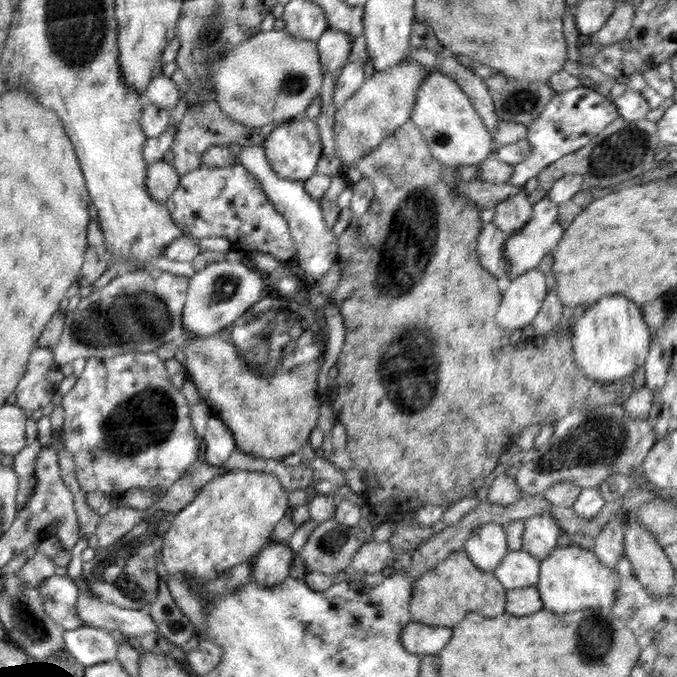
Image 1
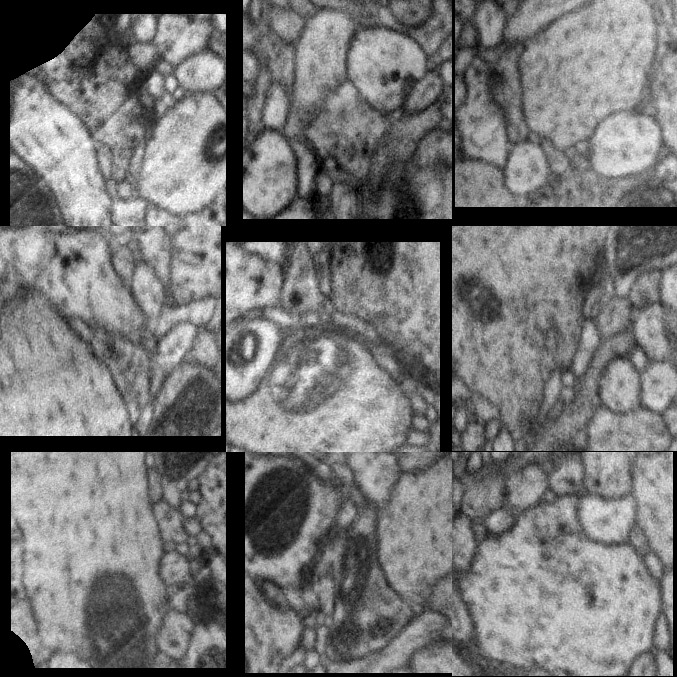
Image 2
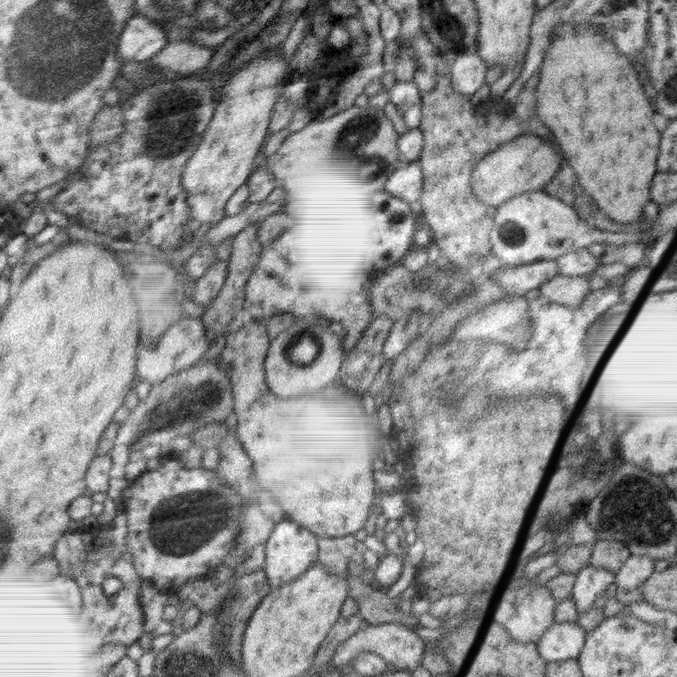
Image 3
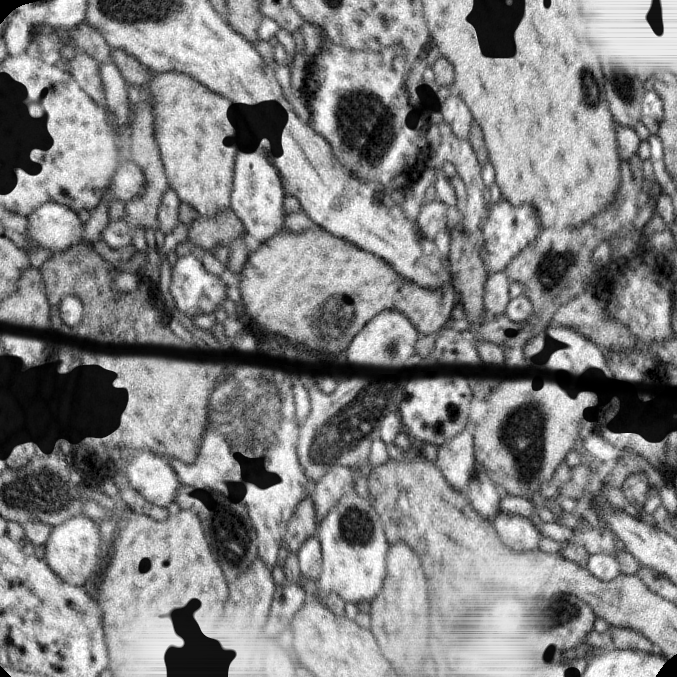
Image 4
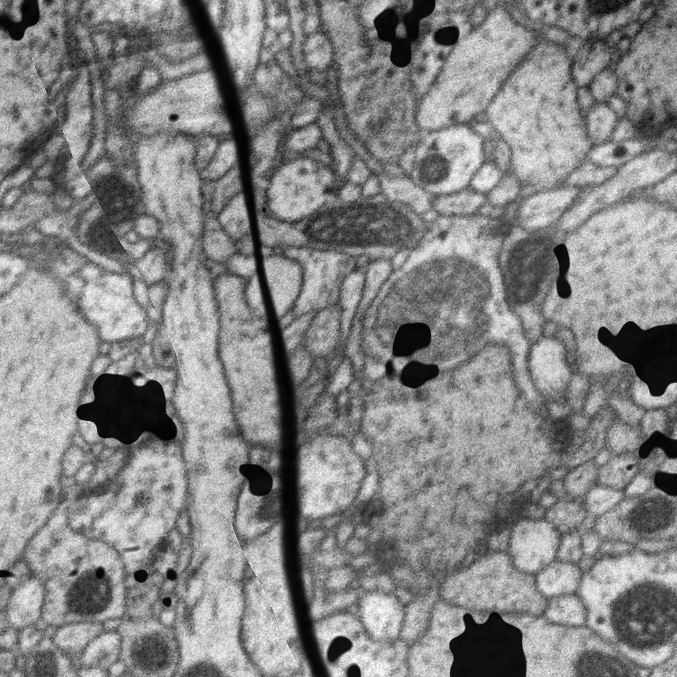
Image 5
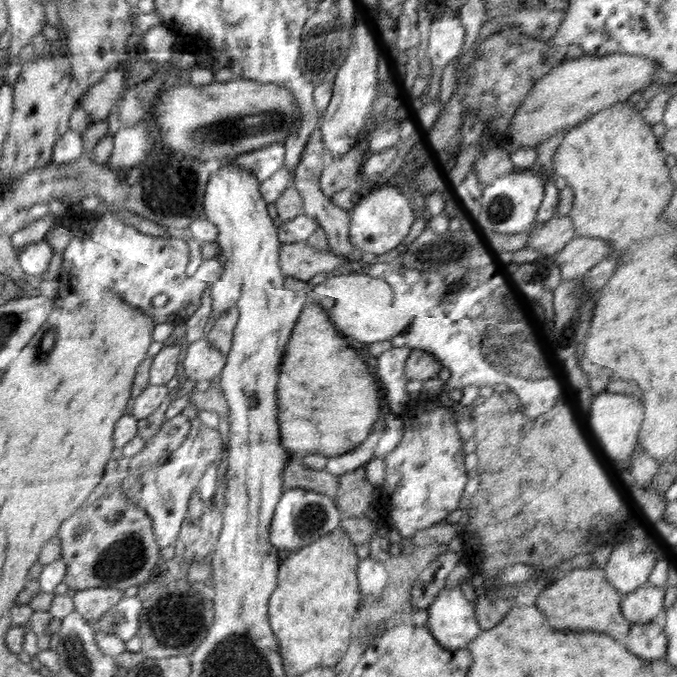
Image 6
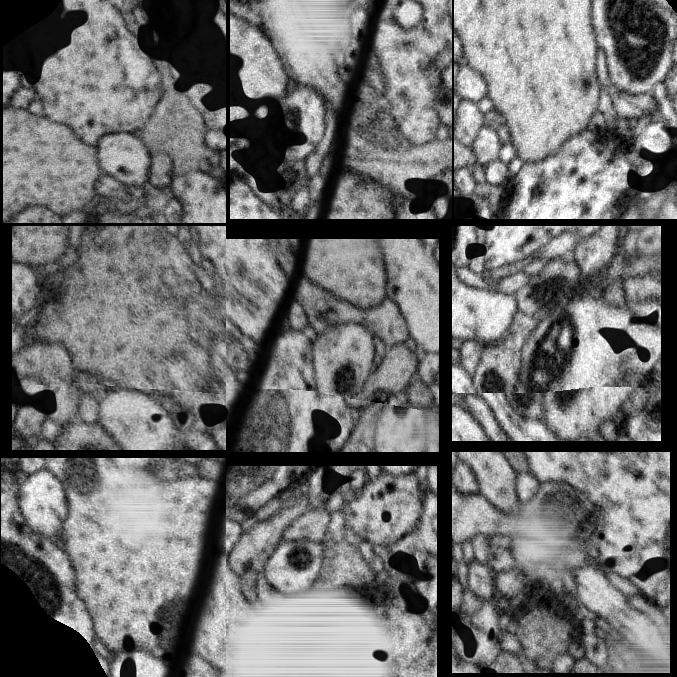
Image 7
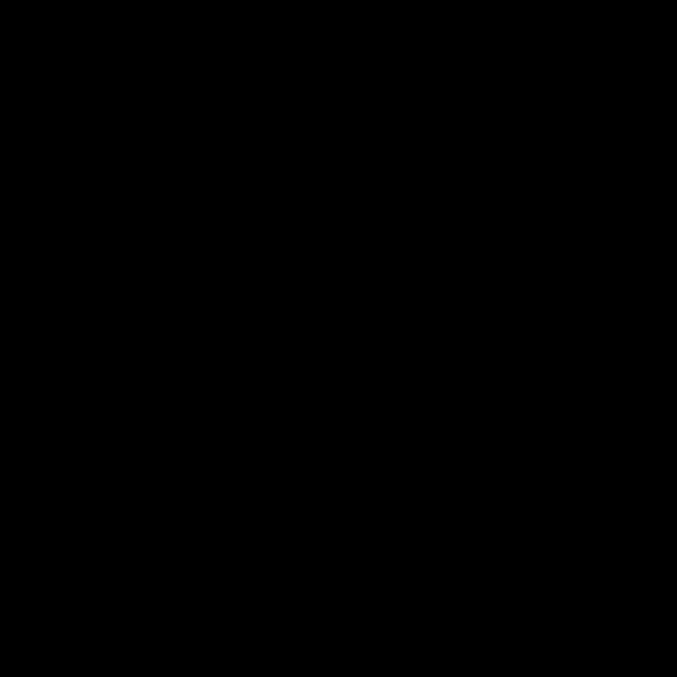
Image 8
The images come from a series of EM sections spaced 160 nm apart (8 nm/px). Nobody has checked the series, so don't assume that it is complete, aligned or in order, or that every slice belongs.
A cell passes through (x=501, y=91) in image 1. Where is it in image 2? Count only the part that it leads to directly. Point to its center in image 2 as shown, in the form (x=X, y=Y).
(x=412, y=11)

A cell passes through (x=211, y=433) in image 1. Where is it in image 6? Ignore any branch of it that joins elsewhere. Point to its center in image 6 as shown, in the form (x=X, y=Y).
(x=303, y=516)

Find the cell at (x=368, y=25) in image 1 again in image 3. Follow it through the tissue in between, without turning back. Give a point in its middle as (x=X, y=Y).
(x=506, y=1)

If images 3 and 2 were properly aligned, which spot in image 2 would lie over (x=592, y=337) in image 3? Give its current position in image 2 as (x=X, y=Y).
(x=484, y=111)

